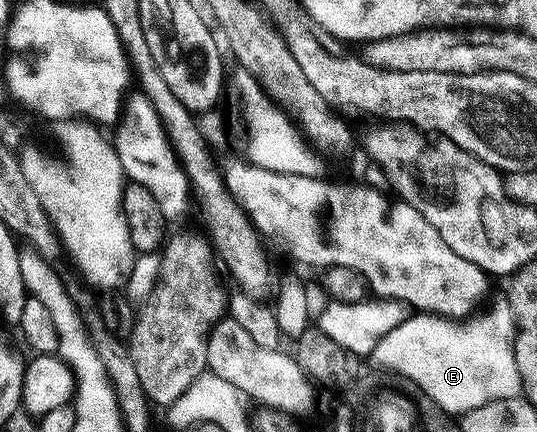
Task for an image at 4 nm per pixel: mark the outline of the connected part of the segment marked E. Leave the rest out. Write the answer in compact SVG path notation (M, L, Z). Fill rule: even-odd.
M500 299L489 313L482 313L470 325L435 315L409 315L378 339L371 356L382 356L384 349L408 349L405 365L402 365L406 379L414 379L414 383L449 415L472 413L491 401L521 396L512 346L517 330L512 309L507 300Z

